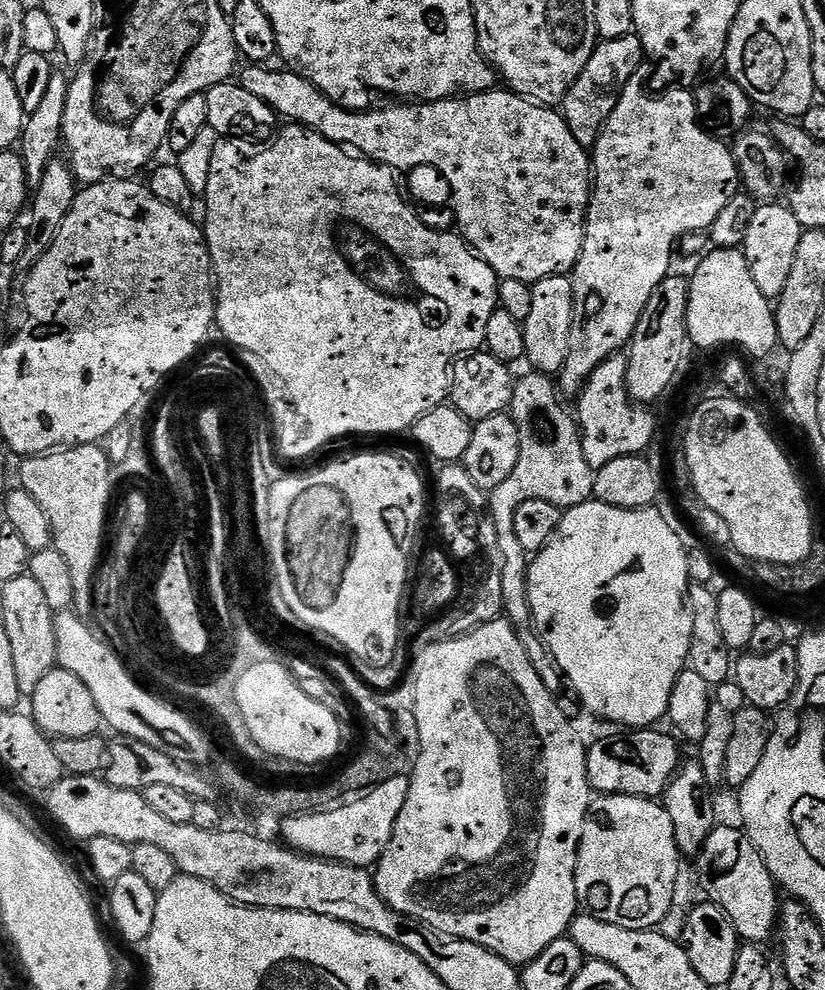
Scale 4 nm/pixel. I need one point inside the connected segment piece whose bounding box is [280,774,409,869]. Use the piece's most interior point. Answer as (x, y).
(357, 833)

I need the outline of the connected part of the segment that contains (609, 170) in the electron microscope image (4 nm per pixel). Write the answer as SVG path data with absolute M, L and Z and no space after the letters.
M640 78L629 80L620 94L618 106L604 123L590 159L594 173L588 216L584 219L582 254L570 274L574 318L570 326L570 354L558 373L558 387L565 397L579 397L584 384L606 362L632 343L632 335L658 284L670 275L672 247L683 236L707 233L714 218L741 191L740 171L726 143L715 140L713 133L696 115L696 98L684 88L672 88L661 96L651 96Z

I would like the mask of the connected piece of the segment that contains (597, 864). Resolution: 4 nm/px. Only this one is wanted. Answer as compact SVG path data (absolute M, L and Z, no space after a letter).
M597 795L588 808L580 849L576 852L576 898L589 913L626 930L659 929L676 896L682 857L674 842L674 825L663 803L647 796Z

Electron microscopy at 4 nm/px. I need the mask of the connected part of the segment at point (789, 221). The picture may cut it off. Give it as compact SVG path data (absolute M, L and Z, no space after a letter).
M764 202L753 207L750 226L744 231L742 245L754 283L769 302L779 300L782 290L786 290L786 278L790 278L790 270L794 267L794 253L798 251L798 238L802 238L806 230L792 213L791 207L787 203L780 203Z

